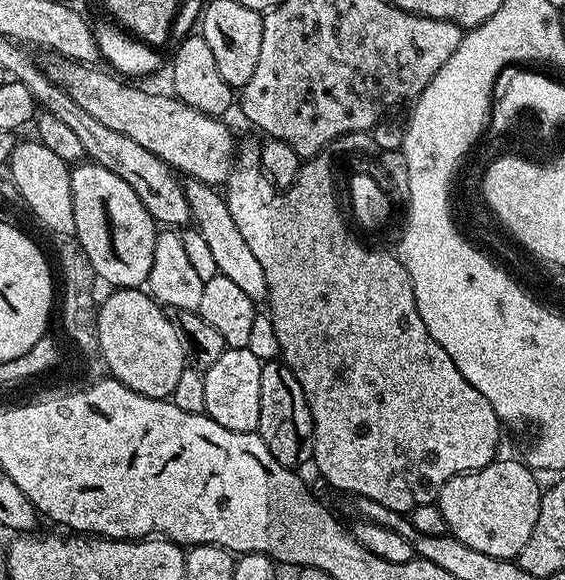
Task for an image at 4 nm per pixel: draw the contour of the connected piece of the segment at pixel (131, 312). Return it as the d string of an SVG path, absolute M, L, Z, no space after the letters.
M115 288L107 299L100 301L96 312L97 340L110 377L116 378L125 388L146 398L170 399L181 372L188 369L187 353L181 348L181 336L171 323L170 313L143 288Z

